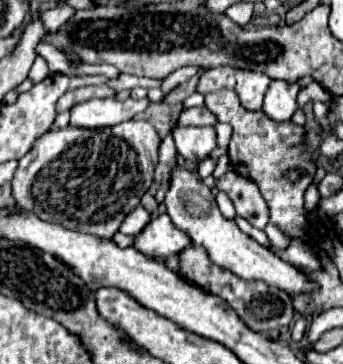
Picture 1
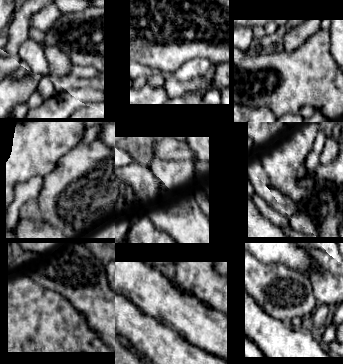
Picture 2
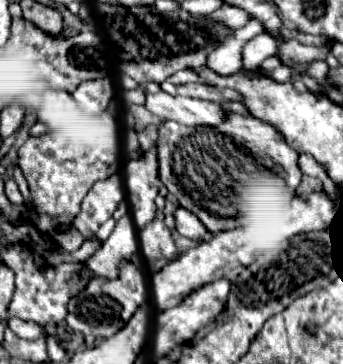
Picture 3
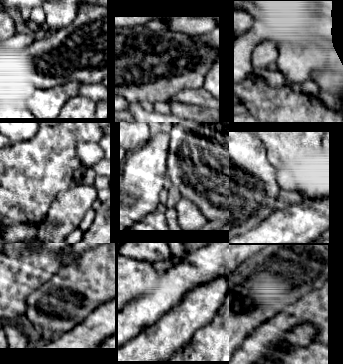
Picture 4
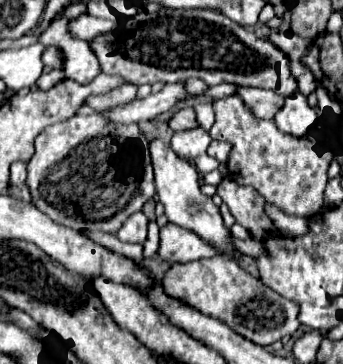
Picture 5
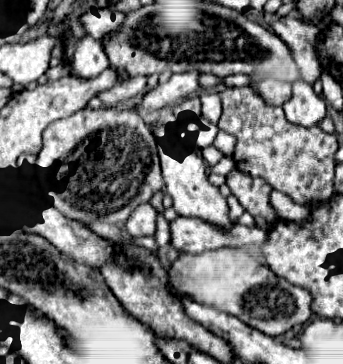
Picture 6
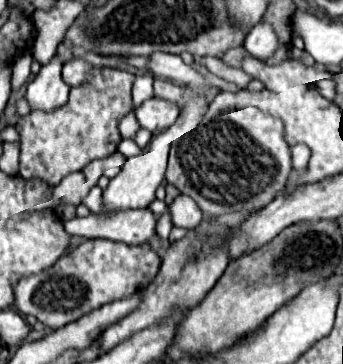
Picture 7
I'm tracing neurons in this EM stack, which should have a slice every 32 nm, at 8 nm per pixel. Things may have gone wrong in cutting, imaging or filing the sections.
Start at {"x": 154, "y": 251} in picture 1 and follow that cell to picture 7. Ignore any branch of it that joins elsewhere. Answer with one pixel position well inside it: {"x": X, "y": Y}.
{"x": 136, "y": 227}

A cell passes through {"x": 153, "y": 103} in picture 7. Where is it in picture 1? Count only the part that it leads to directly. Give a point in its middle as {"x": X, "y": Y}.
{"x": 194, "y": 144}

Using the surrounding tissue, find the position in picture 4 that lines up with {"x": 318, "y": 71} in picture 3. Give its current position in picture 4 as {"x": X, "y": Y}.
{"x": 314, "y": 75}

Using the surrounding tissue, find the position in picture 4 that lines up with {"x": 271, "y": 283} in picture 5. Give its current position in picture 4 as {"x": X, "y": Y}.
{"x": 49, "y": 272}

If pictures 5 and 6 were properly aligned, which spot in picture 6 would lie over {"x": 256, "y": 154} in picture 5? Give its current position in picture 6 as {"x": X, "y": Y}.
{"x": 263, "y": 143}

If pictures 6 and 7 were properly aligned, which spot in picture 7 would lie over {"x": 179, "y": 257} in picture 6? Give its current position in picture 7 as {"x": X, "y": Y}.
{"x": 148, "y": 248}

